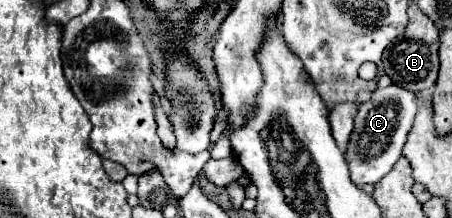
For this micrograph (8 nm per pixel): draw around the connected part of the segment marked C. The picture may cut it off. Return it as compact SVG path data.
M390 85L374 91L370 101L358 107L354 133L350 135L350 145L346 153L350 177L356 185L362 187L366 183L378 183L394 167L394 163L402 157L402 149L414 125L416 111L418 111L418 93L408 91L400 85Z

